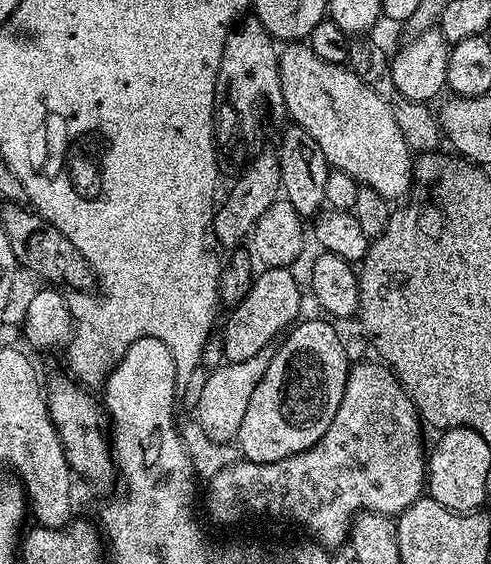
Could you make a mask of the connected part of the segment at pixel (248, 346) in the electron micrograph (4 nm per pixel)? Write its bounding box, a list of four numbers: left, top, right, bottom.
[223,267,303,364]

